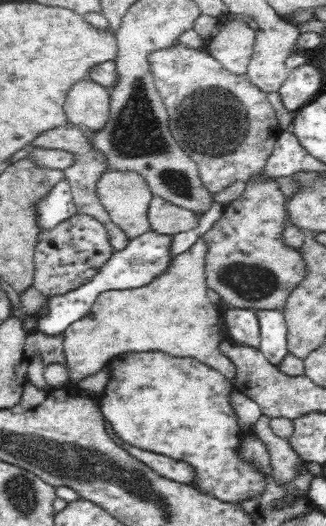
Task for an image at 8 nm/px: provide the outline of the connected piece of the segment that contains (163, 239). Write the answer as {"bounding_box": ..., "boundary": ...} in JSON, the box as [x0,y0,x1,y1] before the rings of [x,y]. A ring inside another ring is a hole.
{"bounding_box":[37,231,173,335],"boundary":[[[149,231],[149,233],[143,233],[141,237],[135,237],[131,239],[131,243],[121,249],[121,251],[115,251],[109,261],[105,261],[95,273],[91,279],[87,279],[83,285],[63,293],[63,295],[55,295],[55,297],[49,297],[49,311],[37,319],[39,323],[39,331],[41,333],[47,333],[47,335],[57,335],[57,333],[63,333],[69,329],[71,323],[83,319],[85,315],[91,313],[97,297],[101,295],[101,291],[109,291],[109,289],[133,289],[133,287],[143,287],[147,285],[151,279],[155,279],[167,265],[169,261],[173,259],[173,255],[169,255],[169,245],[171,245],[171,235],[159,235],[155,231]]]}

